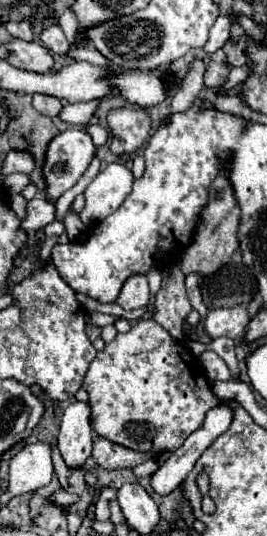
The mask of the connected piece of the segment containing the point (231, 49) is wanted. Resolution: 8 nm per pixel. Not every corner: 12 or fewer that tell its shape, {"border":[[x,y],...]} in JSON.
{"border":[[243,34],[237,42],[223,46],[227,54],[227,66],[247,64]]}

